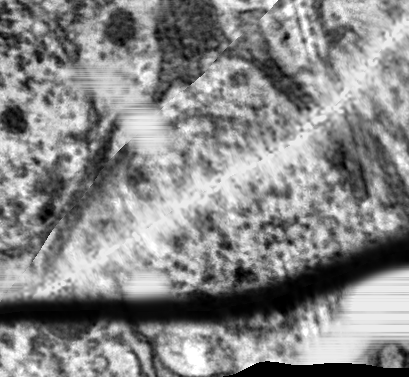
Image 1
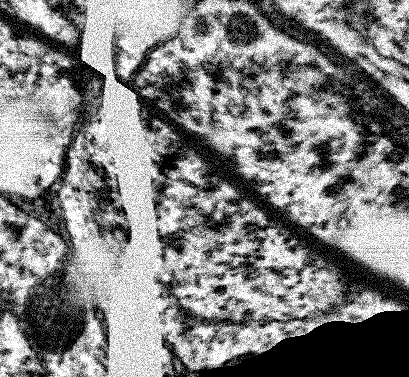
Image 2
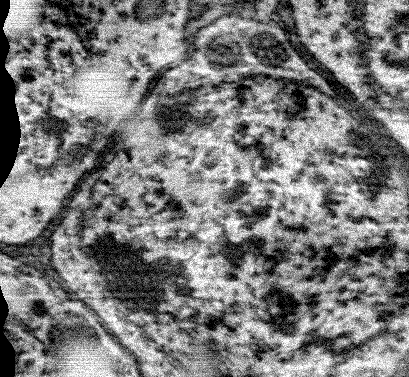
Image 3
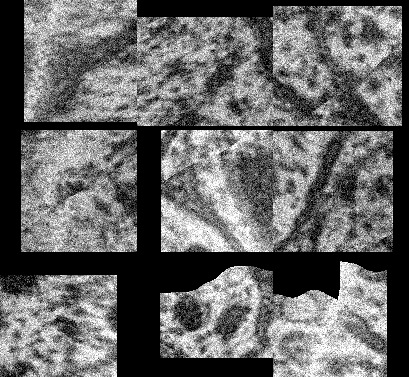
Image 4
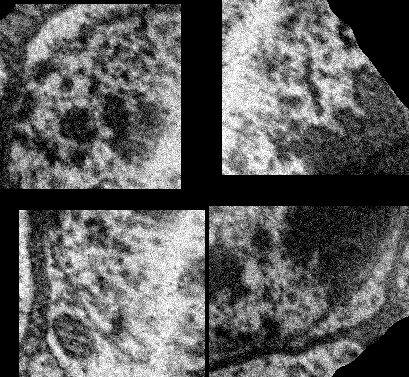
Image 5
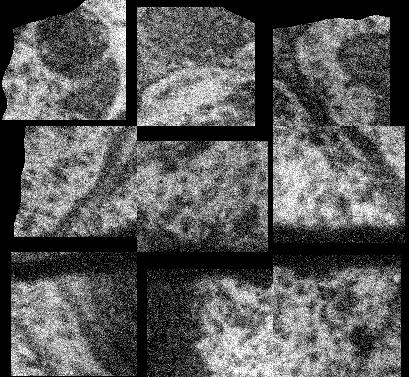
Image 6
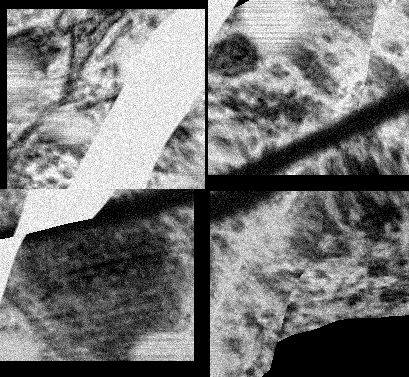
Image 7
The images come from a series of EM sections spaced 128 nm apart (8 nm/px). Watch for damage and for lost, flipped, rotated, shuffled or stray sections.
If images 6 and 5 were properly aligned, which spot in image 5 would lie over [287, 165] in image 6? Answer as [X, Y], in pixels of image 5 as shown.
[109, 275]

